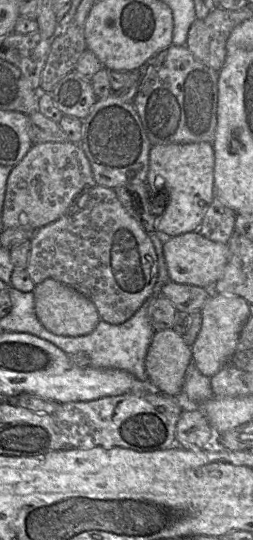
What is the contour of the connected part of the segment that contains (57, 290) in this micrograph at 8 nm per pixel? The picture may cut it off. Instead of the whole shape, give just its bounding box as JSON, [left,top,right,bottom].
[35,278,100,336]

